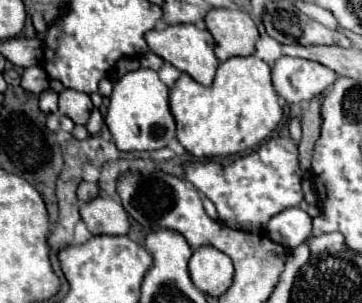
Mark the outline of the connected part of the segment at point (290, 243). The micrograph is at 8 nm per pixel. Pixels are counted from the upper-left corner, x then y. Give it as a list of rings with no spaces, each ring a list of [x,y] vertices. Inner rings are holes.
[[[288,207],[270,219],[266,237],[286,249],[294,249],[312,237],[312,217],[300,207]]]

